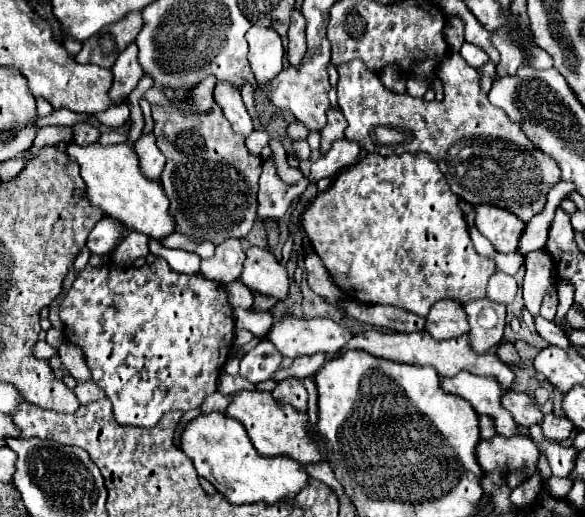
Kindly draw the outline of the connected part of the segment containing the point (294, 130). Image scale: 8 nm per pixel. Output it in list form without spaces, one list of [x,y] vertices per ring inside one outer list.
[[[292,122],[290,126],[288,126],[288,136],[292,138],[292,140],[300,140],[300,138],[306,138],[308,136],[308,126],[306,124],[302,124],[302,122]]]

